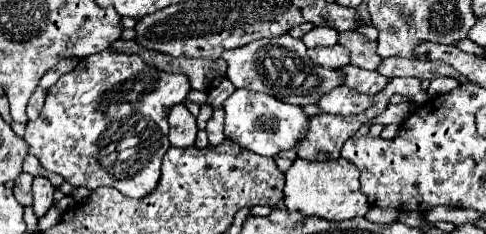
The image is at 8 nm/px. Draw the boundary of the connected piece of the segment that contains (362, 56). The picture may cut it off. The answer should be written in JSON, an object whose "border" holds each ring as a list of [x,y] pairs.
{"border":[[[340,32],[338,44],[344,48],[350,48],[350,64],[374,70],[380,64],[380,56],[376,54],[376,42],[364,38],[358,32]]]}

